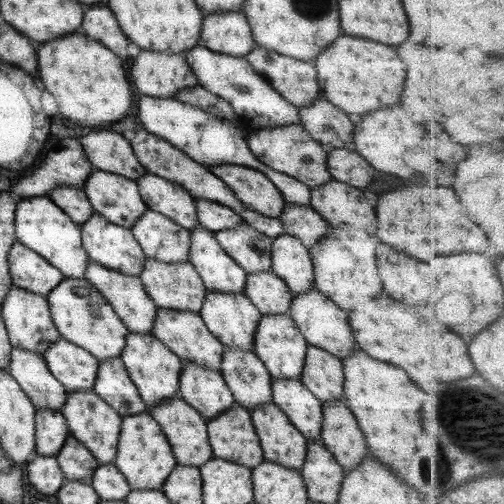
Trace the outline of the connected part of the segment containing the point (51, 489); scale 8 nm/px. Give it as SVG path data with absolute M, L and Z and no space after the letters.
M34 454L25 464L27 480L31 488L41 494L53 496L65 483L63 473L53 456Z

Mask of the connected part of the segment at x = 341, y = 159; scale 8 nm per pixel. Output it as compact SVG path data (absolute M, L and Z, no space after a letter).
M329 148L327 154L327 172L332 180L364 191L369 190L373 168L364 158L348 148Z

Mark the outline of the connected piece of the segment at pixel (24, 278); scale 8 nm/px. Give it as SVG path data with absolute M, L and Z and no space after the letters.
M15 241L7 255L8 273L13 287L37 296L47 296L64 276L36 252Z

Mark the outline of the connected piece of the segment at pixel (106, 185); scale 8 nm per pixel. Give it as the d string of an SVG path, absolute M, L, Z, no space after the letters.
M94 169L89 174L87 181L85 181L83 193L85 193L95 213L108 220L111 224L126 229L130 229L148 209L139 196L135 181L128 180L123 176L113 175L110 172L101 172Z

